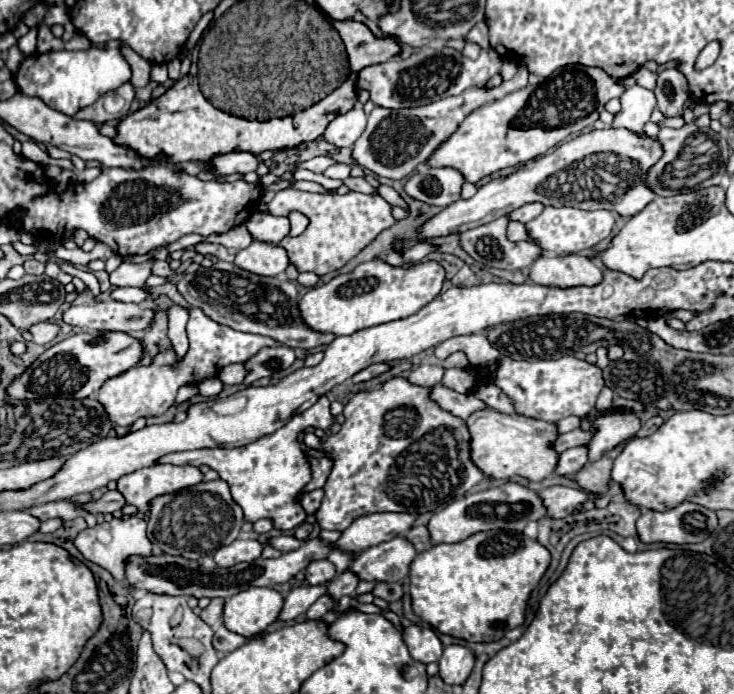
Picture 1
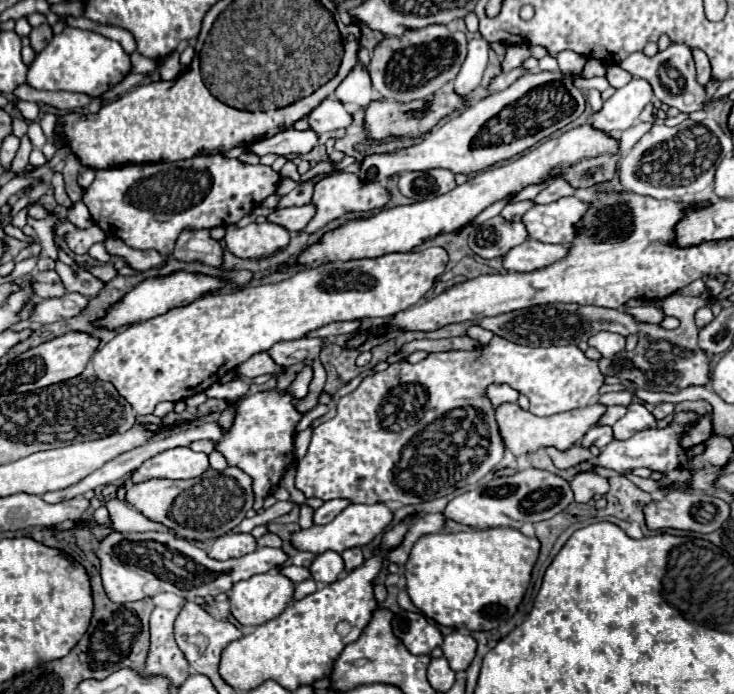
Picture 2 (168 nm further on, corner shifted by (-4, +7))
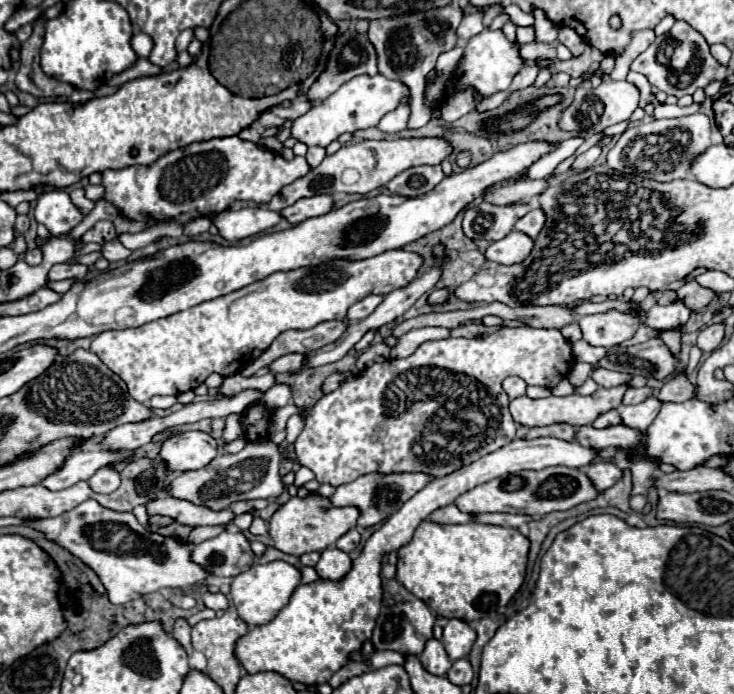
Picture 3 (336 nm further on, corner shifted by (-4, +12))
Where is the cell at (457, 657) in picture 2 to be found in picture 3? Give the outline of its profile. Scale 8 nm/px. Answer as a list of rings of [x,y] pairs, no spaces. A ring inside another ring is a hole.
[[[453,618],[443,628],[443,646],[453,662],[459,658],[465,658],[471,652],[475,638],[477,638],[475,630],[463,620]]]

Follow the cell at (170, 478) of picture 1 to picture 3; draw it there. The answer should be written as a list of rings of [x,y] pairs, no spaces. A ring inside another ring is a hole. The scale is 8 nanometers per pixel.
[[[183,432],[163,442],[159,458],[171,472],[199,470],[217,456],[217,442],[207,432]]]

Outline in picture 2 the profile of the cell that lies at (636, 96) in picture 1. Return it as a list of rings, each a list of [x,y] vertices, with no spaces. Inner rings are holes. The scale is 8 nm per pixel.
[[[635,77],[625,87],[617,89],[611,95],[601,111],[591,113],[591,125],[603,133],[619,133],[629,129],[637,119],[643,107],[651,101],[653,89],[645,79]]]

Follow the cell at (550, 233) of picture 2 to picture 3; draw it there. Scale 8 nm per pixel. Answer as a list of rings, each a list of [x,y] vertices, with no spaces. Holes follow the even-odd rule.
[[[537,206],[537,208],[533,208],[533,210],[529,210],[521,220],[517,220],[517,224],[515,224],[515,230],[519,230],[519,232],[525,232],[527,236],[531,236],[533,240],[539,236],[539,232],[543,230],[543,226],[545,226],[545,222],[547,222],[547,216],[545,216],[545,212]]]

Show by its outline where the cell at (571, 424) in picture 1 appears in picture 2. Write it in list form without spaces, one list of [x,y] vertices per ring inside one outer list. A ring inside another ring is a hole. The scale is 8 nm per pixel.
[[[629,383],[623,391],[615,391],[615,393],[605,393],[605,395],[601,395],[601,397],[599,397],[599,403],[607,405],[607,407],[609,407],[609,405],[629,405],[629,403],[633,401],[635,391],[637,391],[637,385]]]

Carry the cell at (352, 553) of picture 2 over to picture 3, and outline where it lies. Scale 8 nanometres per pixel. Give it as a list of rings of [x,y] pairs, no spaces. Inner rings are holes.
[[[353,528],[353,530],[349,530],[345,536],[341,536],[341,540],[337,540],[337,548],[339,550],[343,550],[343,552],[347,552],[347,554],[351,554],[357,546],[359,546],[359,540],[361,540],[361,536],[359,536],[359,532],[357,532],[357,528]]]

